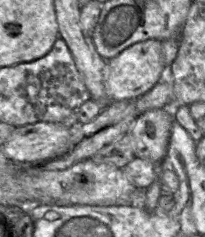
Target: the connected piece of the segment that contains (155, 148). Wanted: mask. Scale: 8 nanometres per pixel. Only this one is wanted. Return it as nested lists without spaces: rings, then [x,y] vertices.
[[[164,108],[152,109],[140,114],[128,133],[126,133],[133,140],[135,157],[148,160],[155,164],[165,159],[173,123],[174,117]]]

